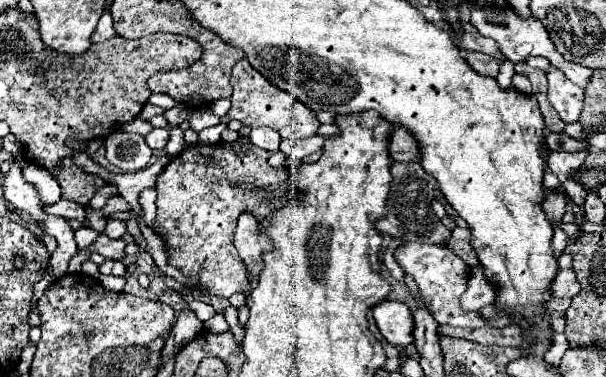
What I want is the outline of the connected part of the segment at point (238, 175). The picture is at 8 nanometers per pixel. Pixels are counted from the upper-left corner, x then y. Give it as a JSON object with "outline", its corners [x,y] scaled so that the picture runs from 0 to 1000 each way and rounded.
{"outline":[[[394,363],[391,379],[404,390],[404,406],[384,406],[371,379],[312,385],[276,432],[276,443],[266,454],[256,485],[259,576],[256,576],[252,607],[272,645],[279,703],[292,708],[302,729],[312,735],[315,756],[309,756],[309,767],[312,777],[322,777],[322,782],[381,788],[388,772],[408,772],[409,721],[384,650],[384,607],[391,602],[394,570],[417,565],[424,586],[437,586],[447,565],[460,560],[470,538],[493,523],[490,496],[475,480],[474,446],[469,440],[452,446],[444,438],[442,401],[417,385],[411,363]]]}

